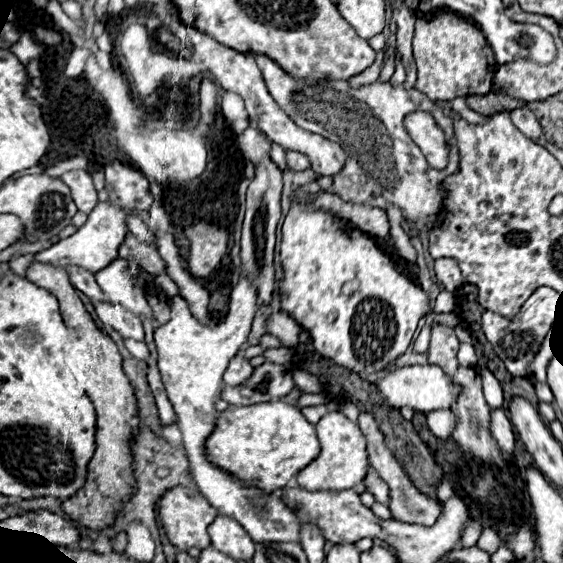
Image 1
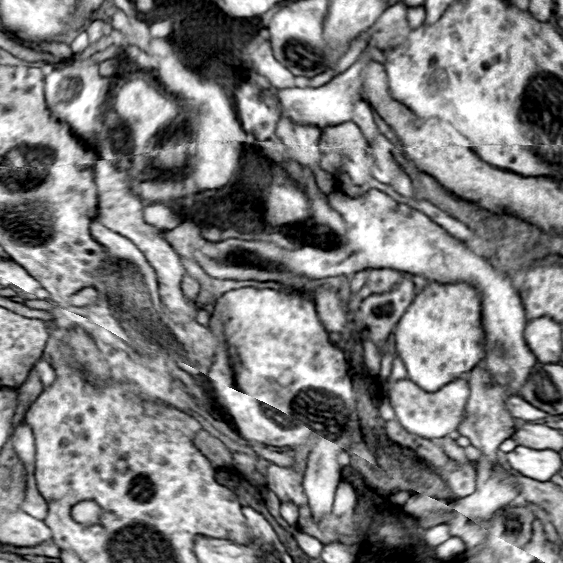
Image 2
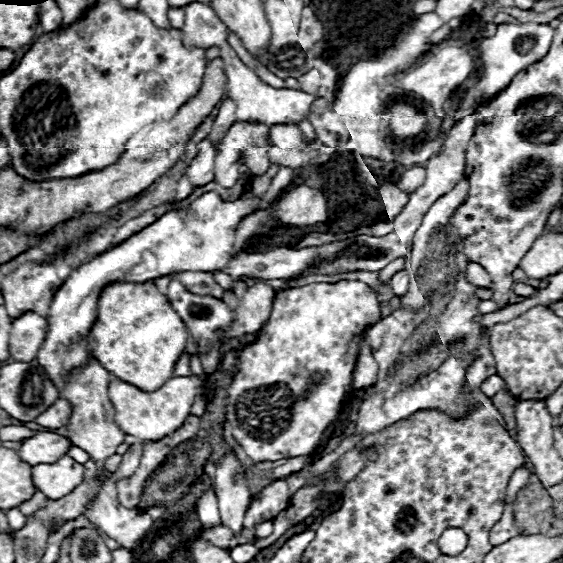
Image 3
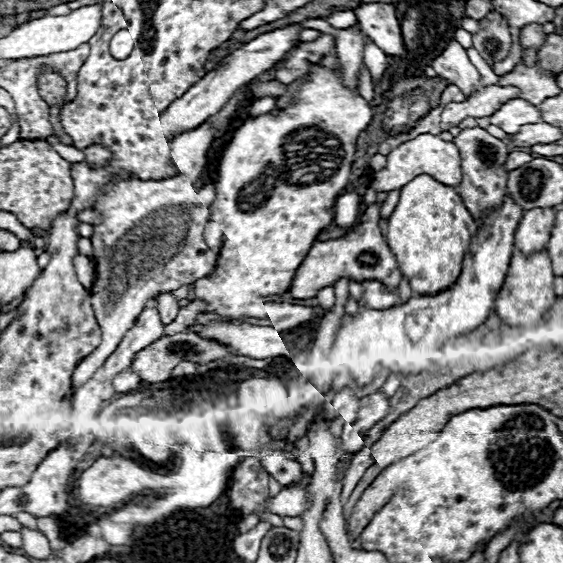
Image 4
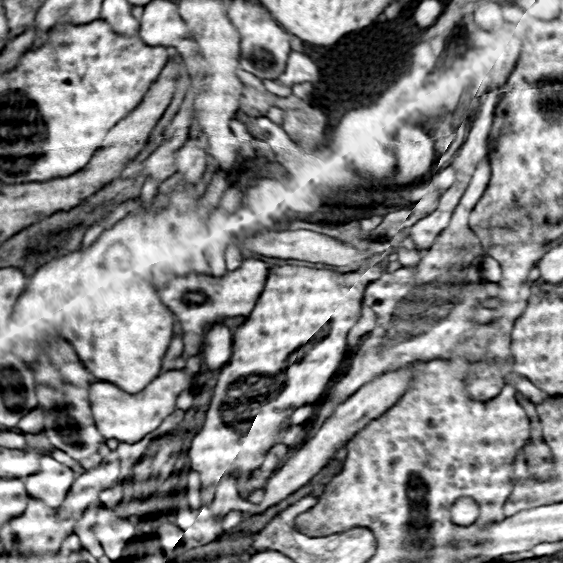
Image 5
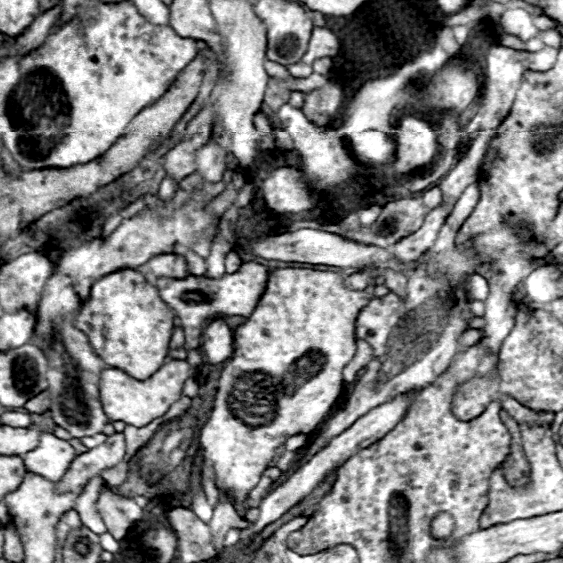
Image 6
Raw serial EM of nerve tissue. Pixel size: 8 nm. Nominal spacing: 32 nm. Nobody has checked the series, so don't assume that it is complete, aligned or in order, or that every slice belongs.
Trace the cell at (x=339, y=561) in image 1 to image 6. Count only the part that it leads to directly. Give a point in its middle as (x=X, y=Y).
(x=11, y=442)

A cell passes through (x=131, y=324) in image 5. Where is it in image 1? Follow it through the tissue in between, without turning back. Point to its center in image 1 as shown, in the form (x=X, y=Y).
(x=262, y=446)

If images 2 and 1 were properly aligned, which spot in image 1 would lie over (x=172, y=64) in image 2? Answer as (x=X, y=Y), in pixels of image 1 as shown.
(x=105, y=83)

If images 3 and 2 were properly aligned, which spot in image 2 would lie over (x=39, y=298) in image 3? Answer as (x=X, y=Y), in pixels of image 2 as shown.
(x=537, y=305)

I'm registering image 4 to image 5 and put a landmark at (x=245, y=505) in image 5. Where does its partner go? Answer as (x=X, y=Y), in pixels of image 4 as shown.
(x=327, y=29)

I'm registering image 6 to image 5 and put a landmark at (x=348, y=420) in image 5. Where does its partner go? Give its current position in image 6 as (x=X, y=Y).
(x=341, y=449)

